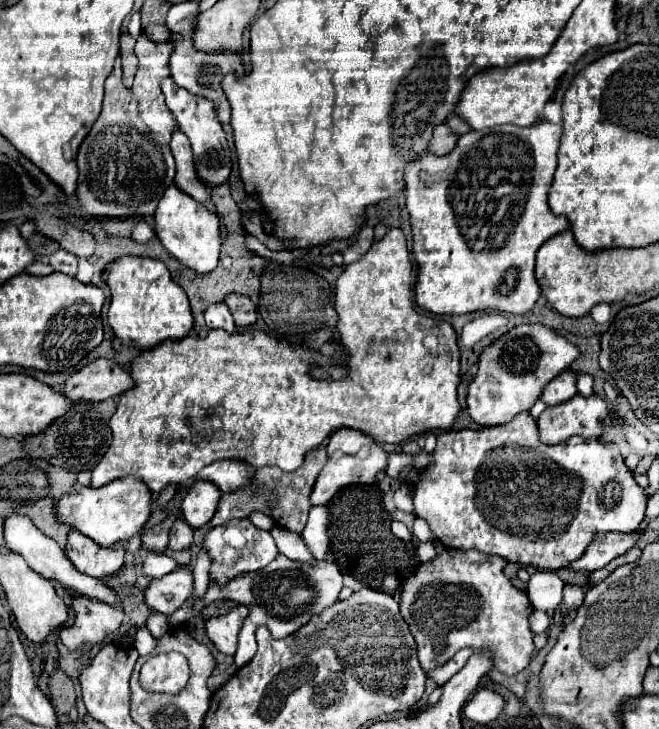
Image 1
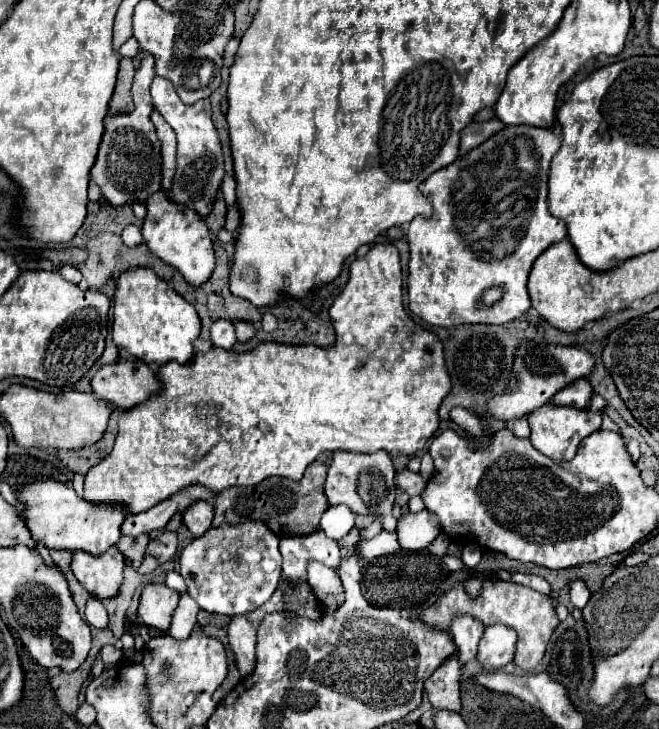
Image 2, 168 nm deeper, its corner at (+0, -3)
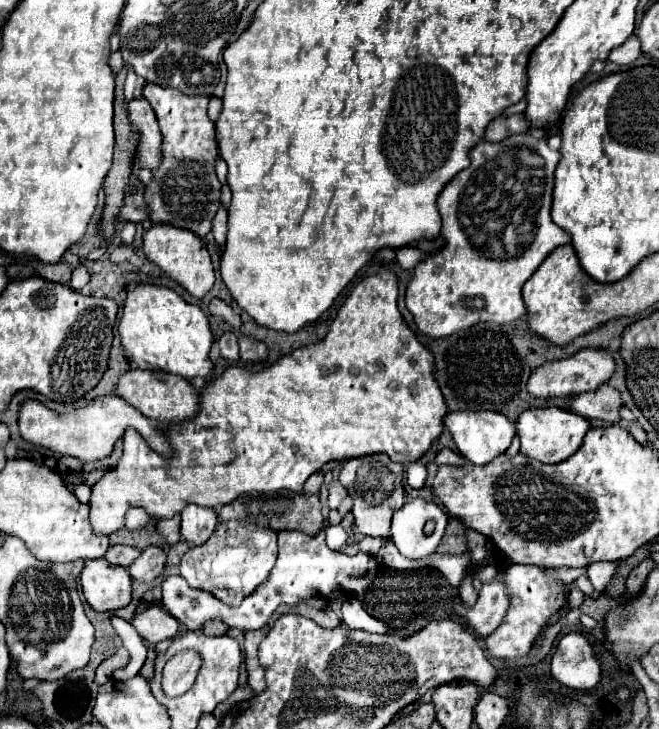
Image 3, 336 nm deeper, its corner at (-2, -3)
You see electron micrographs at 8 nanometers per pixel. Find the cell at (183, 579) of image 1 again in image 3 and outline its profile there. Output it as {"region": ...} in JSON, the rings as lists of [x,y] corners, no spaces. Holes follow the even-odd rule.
{"region":[[[157,602],[149,604],[143,612],[136,613],[131,624],[137,628],[139,636],[151,644],[173,638],[173,634],[179,628],[179,622],[173,616],[165,614],[161,610],[161,604],[157,604]]]}

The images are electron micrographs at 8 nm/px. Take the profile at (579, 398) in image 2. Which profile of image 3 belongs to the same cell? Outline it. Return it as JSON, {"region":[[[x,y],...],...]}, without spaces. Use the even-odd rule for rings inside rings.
{"region":[[[601,384],[601,388],[593,392],[585,392],[571,398],[571,410],[585,418],[599,418],[607,422],[619,420],[621,396],[617,390],[609,388],[609,384]],[[611,400],[611,402],[609,402]]]}

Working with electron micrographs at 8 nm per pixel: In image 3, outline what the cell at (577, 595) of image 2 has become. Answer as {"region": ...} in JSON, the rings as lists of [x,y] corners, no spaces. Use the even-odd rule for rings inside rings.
{"region":[[[595,562],[595,564],[589,564],[587,578],[589,578],[589,582],[593,584],[593,588],[597,592],[605,590],[605,586],[609,584],[609,580],[615,574],[615,568],[617,568],[617,562]]]}

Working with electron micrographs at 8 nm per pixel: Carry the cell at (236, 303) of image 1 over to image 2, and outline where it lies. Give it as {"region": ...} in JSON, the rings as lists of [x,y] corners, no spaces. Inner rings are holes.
{"region":[[[233,322],[235,330],[237,330],[237,340],[239,342],[247,342],[255,336],[255,326],[251,326],[251,322]]]}

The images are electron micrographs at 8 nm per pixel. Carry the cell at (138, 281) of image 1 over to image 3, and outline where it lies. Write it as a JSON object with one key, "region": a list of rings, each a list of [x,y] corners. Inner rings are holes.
{"region":[[[137,284],[133,290],[127,290],[123,316],[119,320],[119,336],[125,356],[135,368],[163,370],[187,380],[195,376],[205,378],[213,368],[209,362],[213,334],[205,312],[193,304],[187,304],[171,288]]]}

